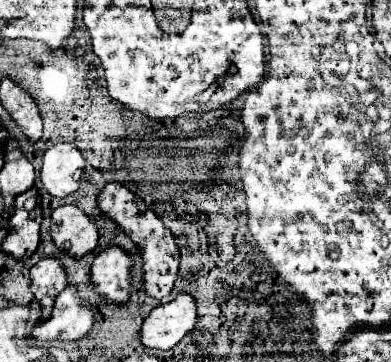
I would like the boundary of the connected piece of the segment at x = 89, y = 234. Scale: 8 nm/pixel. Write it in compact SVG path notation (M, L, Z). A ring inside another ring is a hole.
M61 206L51 214L51 240L59 250L81 258L95 250L99 232L95 224L77 206Z

